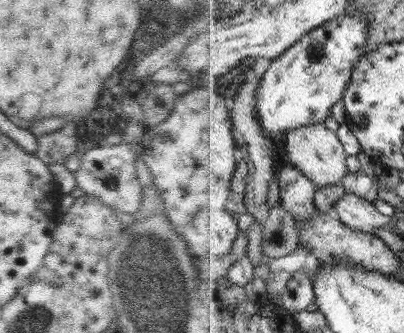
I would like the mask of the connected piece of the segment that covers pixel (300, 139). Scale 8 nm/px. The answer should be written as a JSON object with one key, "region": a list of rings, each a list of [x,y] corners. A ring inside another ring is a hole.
{"region":[[[314,124],[290,131],[287,135],[288,157],[318,188],[341,184],[350,174],[345,145],[341,143],[337,131],[329,130],[323,124]]]}

